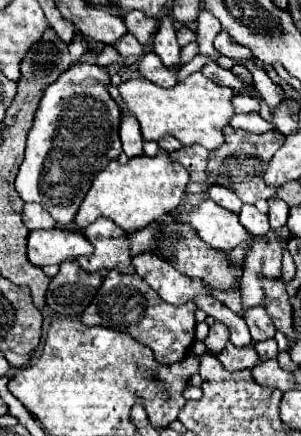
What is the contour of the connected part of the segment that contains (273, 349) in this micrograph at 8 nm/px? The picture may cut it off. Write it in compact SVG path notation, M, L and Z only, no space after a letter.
M271 338L271 340L265 340L265 342L255 342L255 350L259 354L261 360L269 360L269 358L277 358L277 342Z

